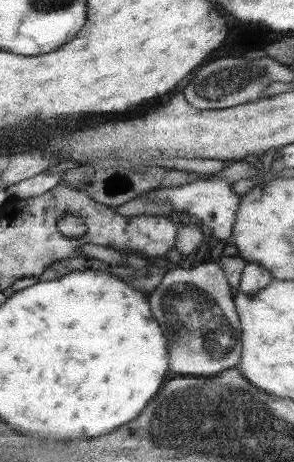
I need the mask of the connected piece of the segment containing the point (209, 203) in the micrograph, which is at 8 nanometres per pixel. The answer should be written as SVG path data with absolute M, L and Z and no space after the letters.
M199 180L185 186L165 186L152 191L151 196L145 194L145 197L158 204L169 201L174 210L196 215L214 237L225 243L233 240L241 202L243 202L243 196L235 192L233 183L225 180Z

